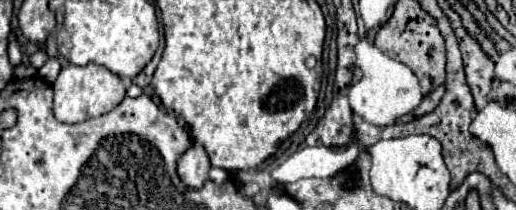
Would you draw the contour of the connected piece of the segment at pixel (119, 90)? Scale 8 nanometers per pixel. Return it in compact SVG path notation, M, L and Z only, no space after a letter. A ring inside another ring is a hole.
M87 64L85 68L83 66L63 68L57 80L53 82L53 90L55 90L55 104L53 104L55 118L65 124L75 124L75 122L83 122L83 120L107 114L113 108L117 108L123 102L127 88L123 80L111 70L107 70L105 66Z

